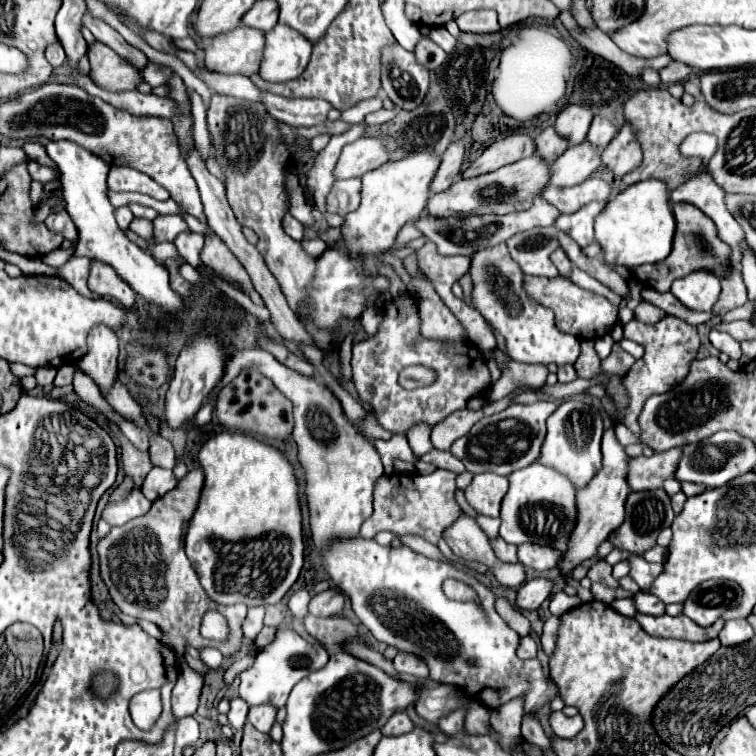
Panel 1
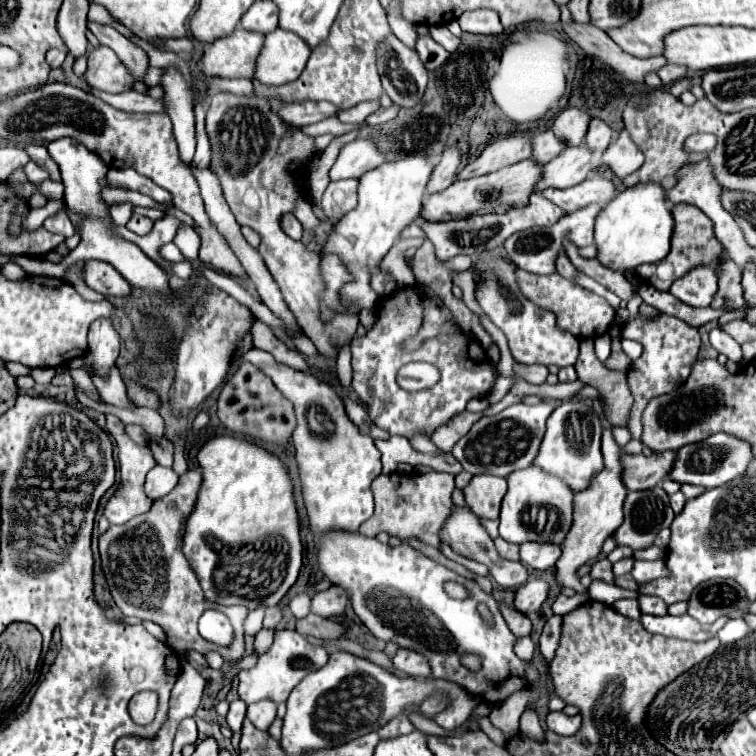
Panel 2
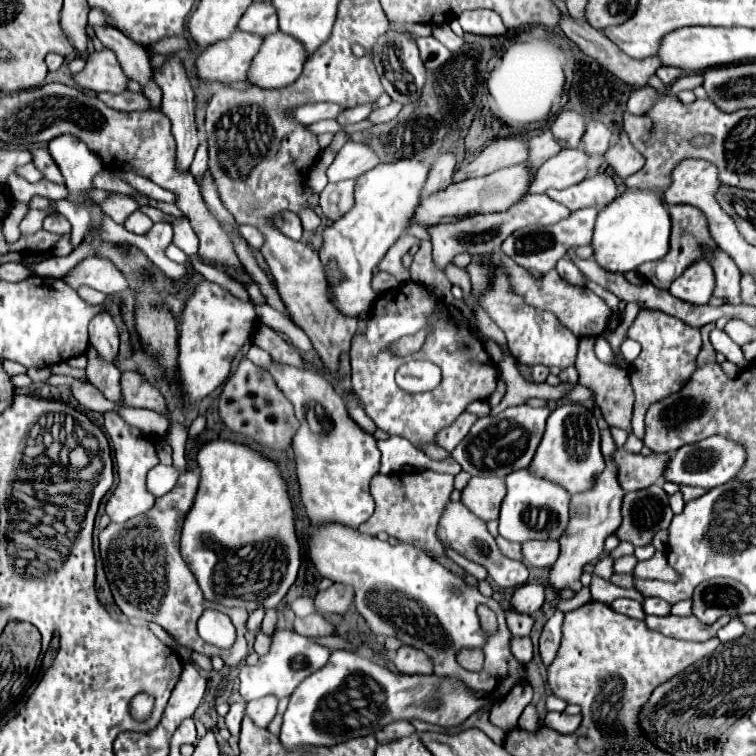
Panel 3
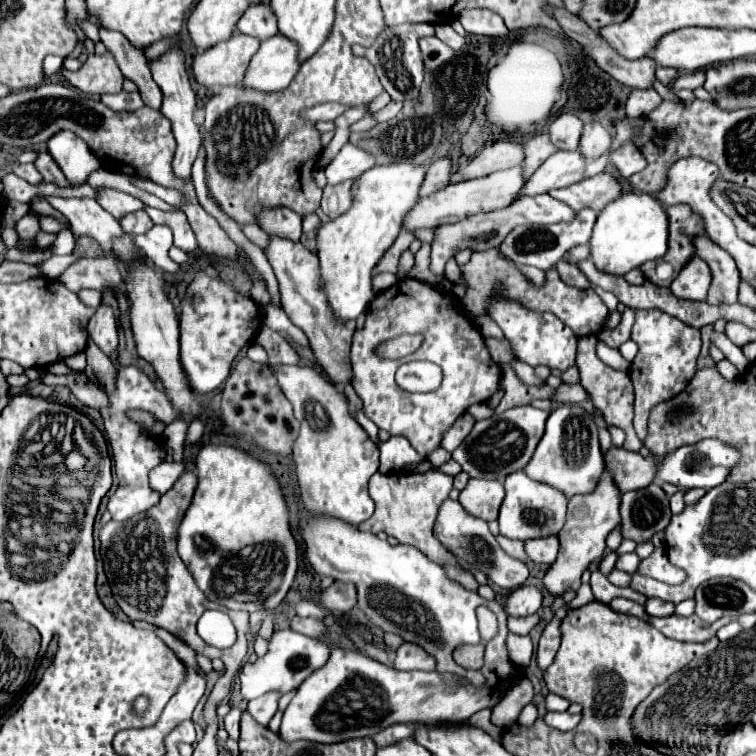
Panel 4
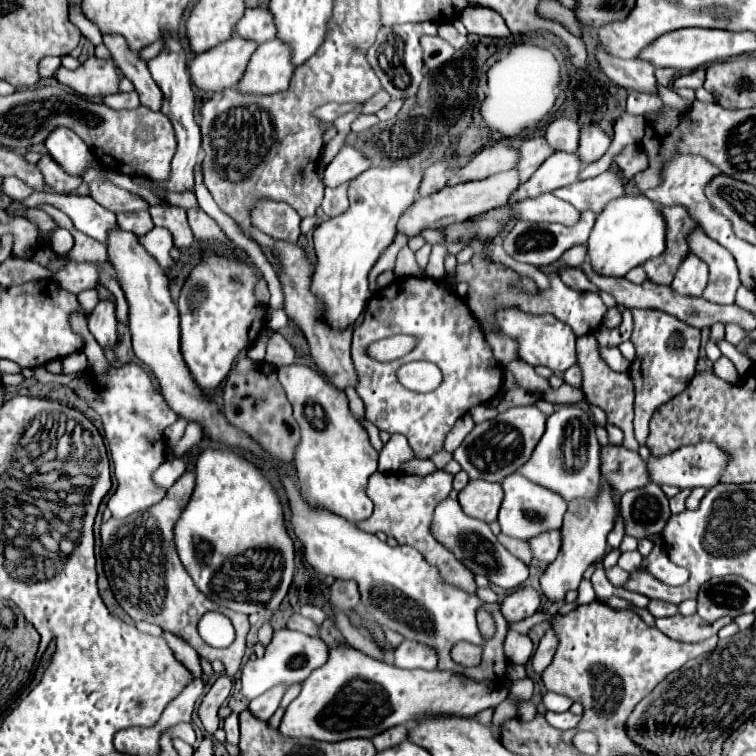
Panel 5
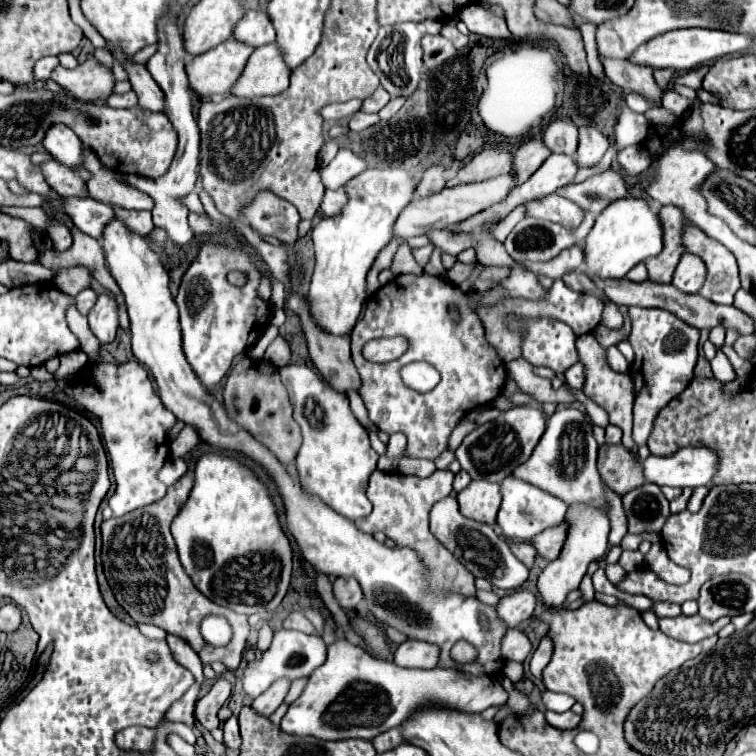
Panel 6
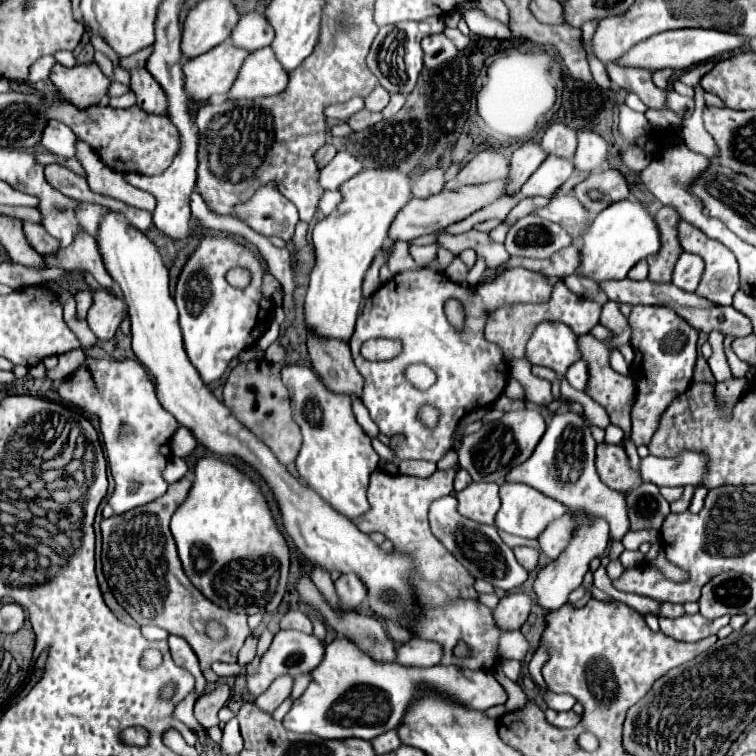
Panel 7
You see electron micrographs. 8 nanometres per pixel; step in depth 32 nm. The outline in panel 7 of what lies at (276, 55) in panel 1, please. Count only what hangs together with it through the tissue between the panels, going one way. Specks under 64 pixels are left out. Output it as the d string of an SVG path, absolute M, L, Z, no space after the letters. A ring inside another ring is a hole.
M272 46L260 48L244 62L236 84L230 88L228 98L262 98L284 92L288 86L288 72L276 58Z

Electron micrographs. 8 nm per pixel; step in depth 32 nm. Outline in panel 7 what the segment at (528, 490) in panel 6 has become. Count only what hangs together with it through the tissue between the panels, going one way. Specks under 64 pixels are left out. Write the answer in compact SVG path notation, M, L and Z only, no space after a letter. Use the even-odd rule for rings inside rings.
M504 482L500 486L500 498L502 498L502 506L496 514L496 526L508 534L522 536L522 538L536 538L550 522L554 522L566 514L566 508L562 502L558 502L522 482Z

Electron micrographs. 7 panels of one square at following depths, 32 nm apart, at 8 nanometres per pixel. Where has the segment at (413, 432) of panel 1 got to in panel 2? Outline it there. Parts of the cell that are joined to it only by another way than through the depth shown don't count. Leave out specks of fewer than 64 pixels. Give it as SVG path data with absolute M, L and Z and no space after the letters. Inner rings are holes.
M416 432L416 434L410 438L410 444L412 444L412 448L414 448L416 452L426 452L426 454L436 454L436 452L440 452L440 450L430 442L430 438L428 438L424 432Z

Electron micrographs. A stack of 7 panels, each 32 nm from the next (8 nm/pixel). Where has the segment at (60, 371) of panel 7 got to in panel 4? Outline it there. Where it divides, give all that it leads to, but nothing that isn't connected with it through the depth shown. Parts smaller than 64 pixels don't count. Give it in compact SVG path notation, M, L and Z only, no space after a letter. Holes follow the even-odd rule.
M84 352L74 354L64 360L65 364L74 371L84 371L87 366L87 359Z

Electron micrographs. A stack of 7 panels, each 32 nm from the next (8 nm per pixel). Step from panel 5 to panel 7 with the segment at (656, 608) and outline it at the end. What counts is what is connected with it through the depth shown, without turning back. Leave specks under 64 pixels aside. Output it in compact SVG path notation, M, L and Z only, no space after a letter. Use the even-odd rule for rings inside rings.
M662 602L660 610L658 610L658 616L666 616L666 618L676 618L682 614L684 614L682 604L672 604L672 602Z

